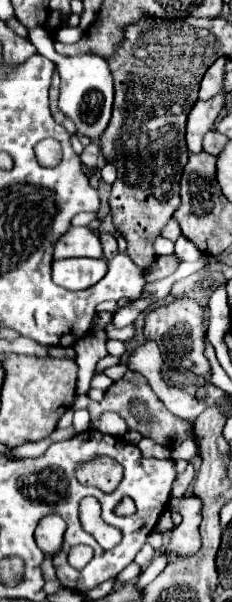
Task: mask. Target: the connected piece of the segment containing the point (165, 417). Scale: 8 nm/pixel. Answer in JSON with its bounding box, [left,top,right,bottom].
[94,370,194,448]

